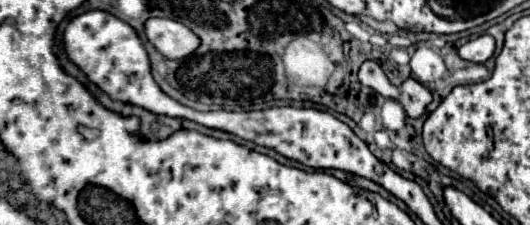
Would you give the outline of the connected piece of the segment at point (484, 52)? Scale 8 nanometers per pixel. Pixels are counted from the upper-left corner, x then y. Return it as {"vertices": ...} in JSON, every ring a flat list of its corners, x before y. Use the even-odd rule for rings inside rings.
{"vertices":[[484,34,484,36,478,36,478,38,470,40,470,42,466,42,464,46,460,46,458,54,460,54,462,60,482,64,482,62,486,62,494,54,494,48,496,48,494,38]]}

